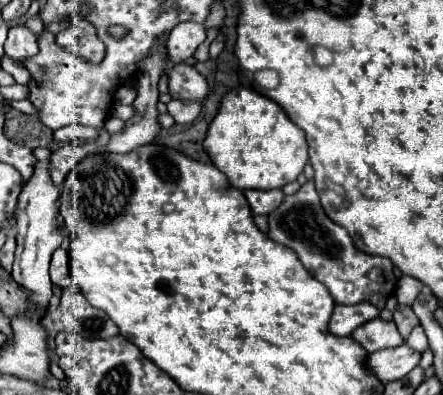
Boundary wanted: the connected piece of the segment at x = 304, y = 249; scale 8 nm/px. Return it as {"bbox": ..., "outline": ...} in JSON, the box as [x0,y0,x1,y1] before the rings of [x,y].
{"bbox":[267,180,397,308],"outline":[[[307,180],[295,194],[285,196],[281,206],[275,208],[267,216],[267,220],[267,236],[277,244],[293,248],[307,272],[327,286],[337,304],[357,304],[365,300],[375,304],[377,308],[383,308],[387,296],[393,294],[397,284],[397,278],[393,276],[393,264],[387,258],[369,256],[355,248],[345,228],[329,220],[325,210],[321,208],[313,180]]]}

